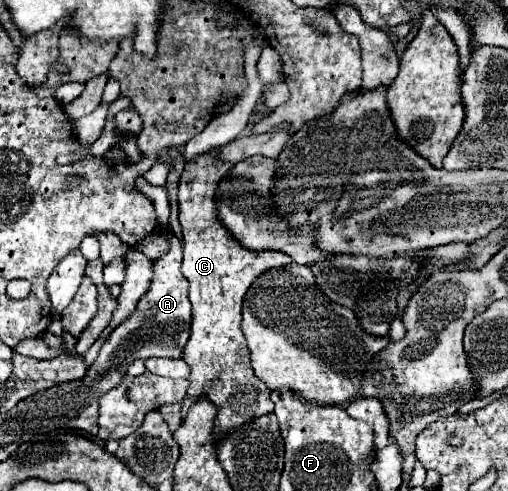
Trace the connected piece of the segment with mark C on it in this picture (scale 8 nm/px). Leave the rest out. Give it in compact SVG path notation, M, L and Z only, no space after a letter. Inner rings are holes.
M210 150L208 154L186 160L184 172L178 180L180 224L184 234L182 274L190 282L188 298L192 302L192 330L182 356L190 366L190 386L186 392L188 396L182 402L182 412L186 414L188 408L204 394L218 406L218 416L214 420L214 432L218 436L274 410L268 386L256 378L250 366L250 350L240 330L240 310L252 278L258 278L264 270L292 262L284 252L248 250L228 230L224 230L224 224L216 214L216 186L230 168L232 166L226 162L216 162L216 150Z

